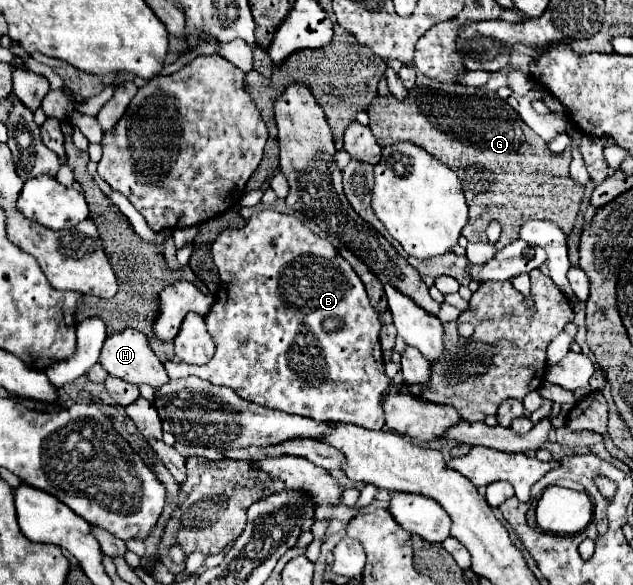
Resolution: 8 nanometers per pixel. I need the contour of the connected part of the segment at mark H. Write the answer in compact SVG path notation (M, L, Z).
M124 329L124 331L116 331L116 333L110 333L104 341L104 347L102 347L102 353L100 353L100 359L98 363L114 377L120 377L132 385L150 385L154 389L162 387L162 383L168 381L168 375L166 371L162 371L162 363L160 359L152 353L150 345L148 345L148 339L144 333L140 331L134 331L134 329Z

